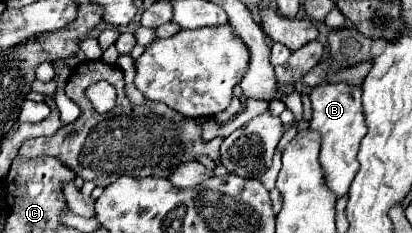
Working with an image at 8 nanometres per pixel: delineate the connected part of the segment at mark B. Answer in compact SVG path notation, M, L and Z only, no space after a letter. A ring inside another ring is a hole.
M320 84L310 94L312 100L312 120L310 130L320 134L320 164L324 172L324 184L328 184L330 192L336 194L336 198L342 198L348 194L348 188L360 168L358 164L358 146L360 140L366 134L364 124L364 112L362 112L362 88L360 86L348 86L348 84Z

